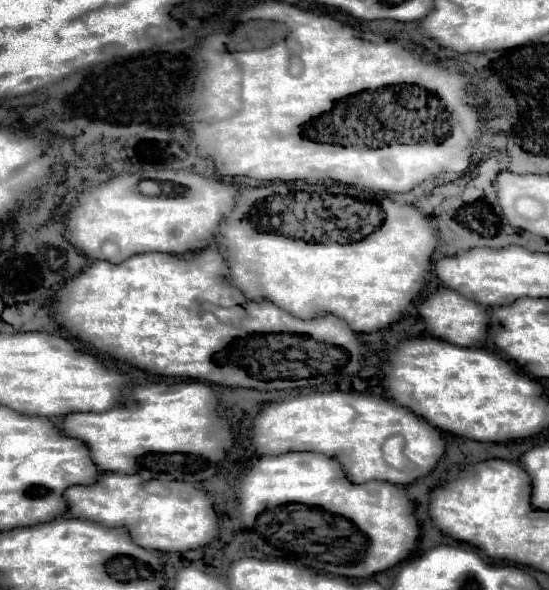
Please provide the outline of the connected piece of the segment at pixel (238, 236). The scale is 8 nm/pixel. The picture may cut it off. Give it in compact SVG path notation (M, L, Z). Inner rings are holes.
M385 200L383 210L383 226L361 242L313 244L305 240L287 238L275 232L259 232L255 230L253 222L241 222L237 206L235 212L221 224L223 236L219 240L219 250L223 250L227 258L231 258L231 282L235 282L235 286L243 290L247 298L267 298L289 314L295 314L297 318L315 318L315 314L331 312L347 320L355 332L375 332L403 318L413 298L425 288L425 276L431 268L431 256L439 248L437 232L431 220L419 208L411 204L395 204Z

